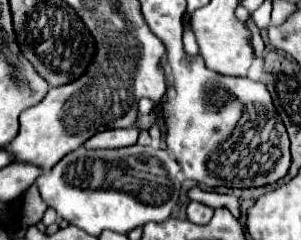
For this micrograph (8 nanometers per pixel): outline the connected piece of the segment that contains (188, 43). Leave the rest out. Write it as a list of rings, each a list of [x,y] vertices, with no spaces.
[[[183,20],[183,46],[187,50],[187,54],[197,54],[197,42],[195,42],[195,34],[191,32],[189,24]]]

